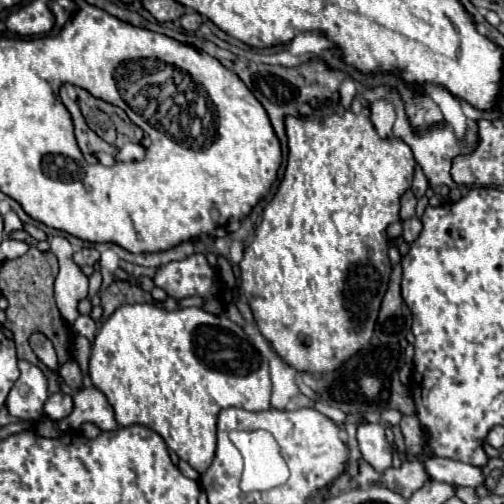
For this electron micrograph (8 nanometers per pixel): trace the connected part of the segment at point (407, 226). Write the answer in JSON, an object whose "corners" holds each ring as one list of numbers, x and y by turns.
{"corners":[[413,217,413,219,405,219,403,221,403,239,407,243,413,243,417,239,417,235,421,233,423,225,421,225,421,219,419,217]]}

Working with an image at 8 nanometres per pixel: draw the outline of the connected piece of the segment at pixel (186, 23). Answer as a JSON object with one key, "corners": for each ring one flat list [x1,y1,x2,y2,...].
{"corners":[[187,11,183,17,181,17,181,27,185,31,197,31,201,25,201,15,195,13,195,11]]}

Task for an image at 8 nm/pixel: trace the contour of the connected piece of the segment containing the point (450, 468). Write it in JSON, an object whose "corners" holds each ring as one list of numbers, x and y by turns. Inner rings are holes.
{"corners":[[433,457,425,461,425,469,431,475,431,479,457,483,459,487,479,487,485,483,483,467,475,467,463,461]]}

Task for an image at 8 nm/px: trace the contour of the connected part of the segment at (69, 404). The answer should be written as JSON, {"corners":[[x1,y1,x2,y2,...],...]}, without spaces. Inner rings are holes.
{"corners":[[57,391,57,393,49,395,49,399,47,399,45,407,43,407,43,413,45,413,49,419,59,421,59,419,67,417,67,415,71,413,71,409,73,409,73,399,71,399,71,395,65,395,63,391]]}

